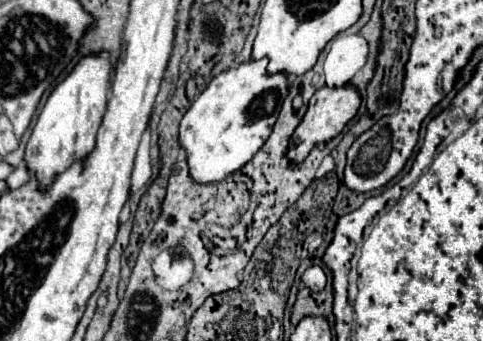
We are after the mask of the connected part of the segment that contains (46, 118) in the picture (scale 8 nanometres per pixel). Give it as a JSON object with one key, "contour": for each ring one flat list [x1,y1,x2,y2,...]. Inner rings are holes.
{"contour":[[109,52,79,58,75,68,49,94,27,142,27,168,35,172,41,188,49,188,57,174,65,172,75,160,85,158,95,148,95,136,103,120,111,88,113,64]]}

